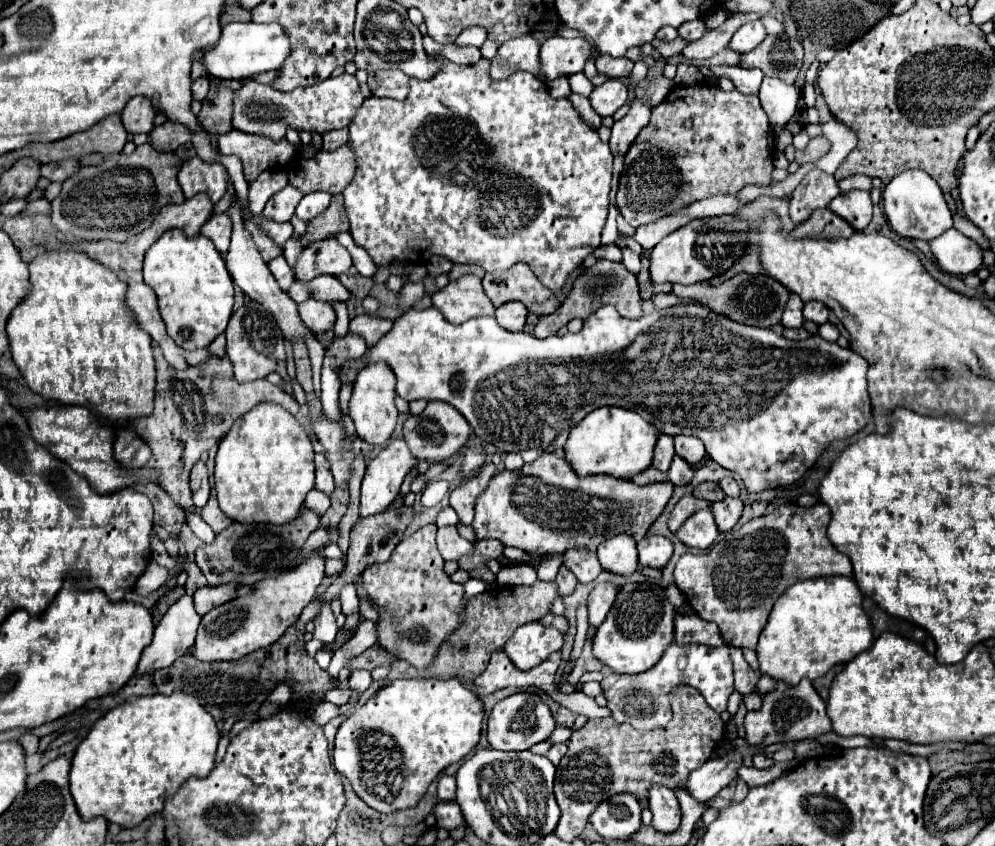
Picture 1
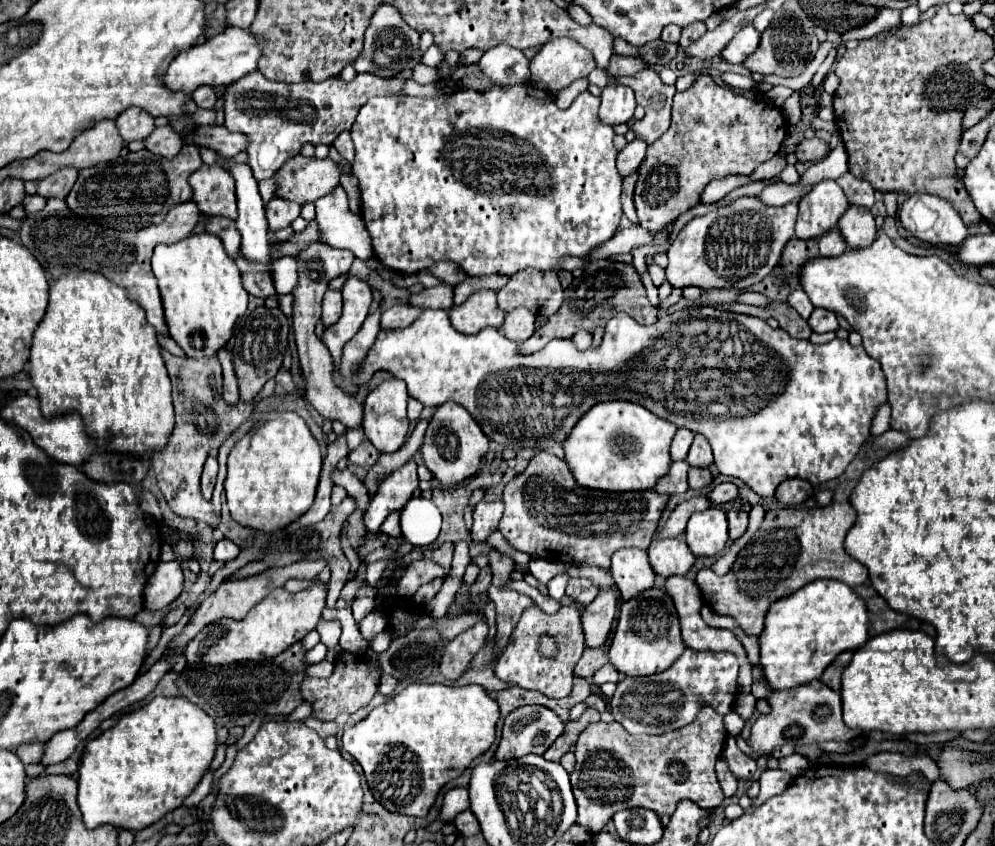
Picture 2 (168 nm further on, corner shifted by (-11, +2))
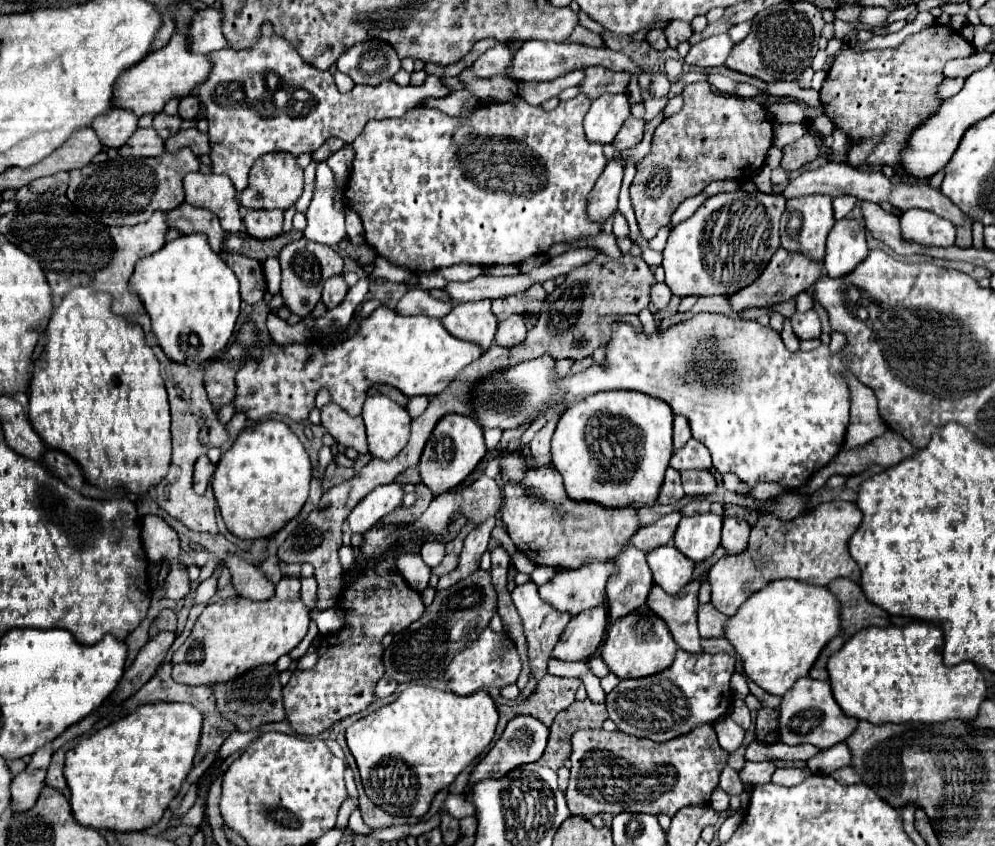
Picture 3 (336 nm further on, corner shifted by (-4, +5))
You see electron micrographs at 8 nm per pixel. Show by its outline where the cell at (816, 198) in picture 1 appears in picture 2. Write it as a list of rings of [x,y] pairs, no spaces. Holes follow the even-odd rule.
[[[834,180],[818,182],[812,192],[798,204],[796,238],[812,240],[820,238],[828,230],[834,230],[848,206],[850,204],[842,188]]]

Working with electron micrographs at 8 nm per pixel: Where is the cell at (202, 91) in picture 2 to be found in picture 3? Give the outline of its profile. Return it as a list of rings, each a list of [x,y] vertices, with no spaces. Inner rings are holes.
[[[187,95],[179,103],[179,115],[183,119],[193,119],[199,113],[199,99],[195,95]]]

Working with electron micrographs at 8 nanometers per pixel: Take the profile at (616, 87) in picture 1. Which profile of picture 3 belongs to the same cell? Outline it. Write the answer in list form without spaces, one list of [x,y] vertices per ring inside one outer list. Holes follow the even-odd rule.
[[[605,93],[597,97],[583,121],[587,139],[611,143],[629,115],[629,101],[625,93]]]

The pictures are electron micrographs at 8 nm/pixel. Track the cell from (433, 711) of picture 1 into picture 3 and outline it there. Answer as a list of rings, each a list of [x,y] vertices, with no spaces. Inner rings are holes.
[[[413,683],[401,691],[395,701],[371,711],[367,717],[347,727],[345,739],[357,761],[365,793],[369,799],[373,799],[373,803],[377,803],[377,807],[389,815],[423,817],[429,811],[435,793],[451,785],[455,777],[491,743],[497,717],[497,707],[485,691],[475,691],[473,695],[455,695],[451,691]]]

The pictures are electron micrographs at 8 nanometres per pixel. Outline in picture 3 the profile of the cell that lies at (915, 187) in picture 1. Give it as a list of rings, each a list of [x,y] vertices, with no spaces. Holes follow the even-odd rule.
[[[909,209],[901,215],[901,233],[907,241],[949,247],[955,243],[955,225],[925,209]]]

